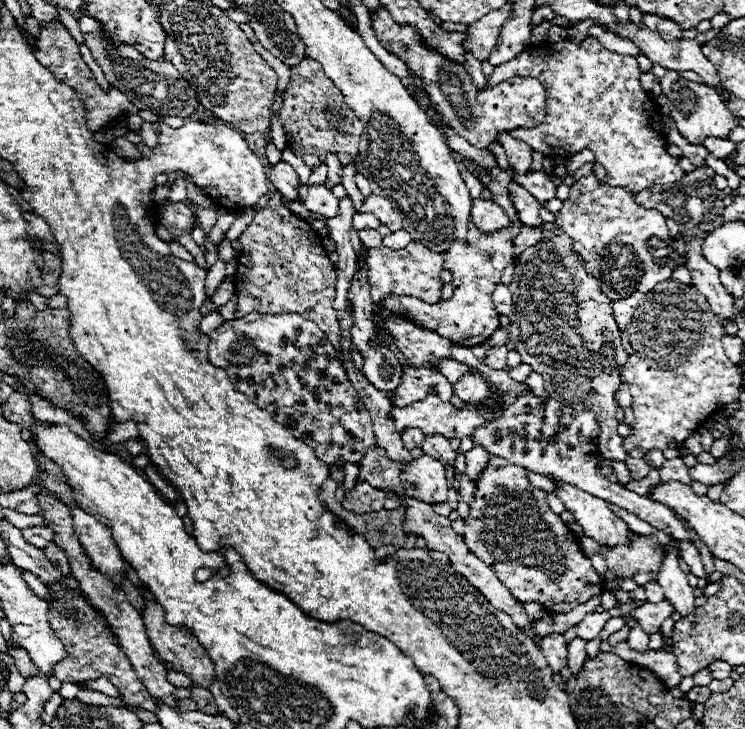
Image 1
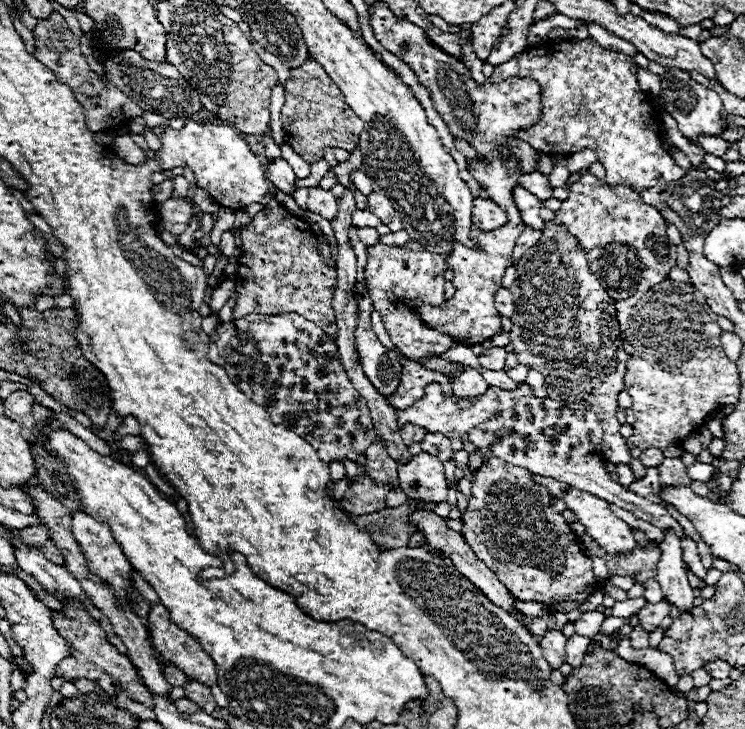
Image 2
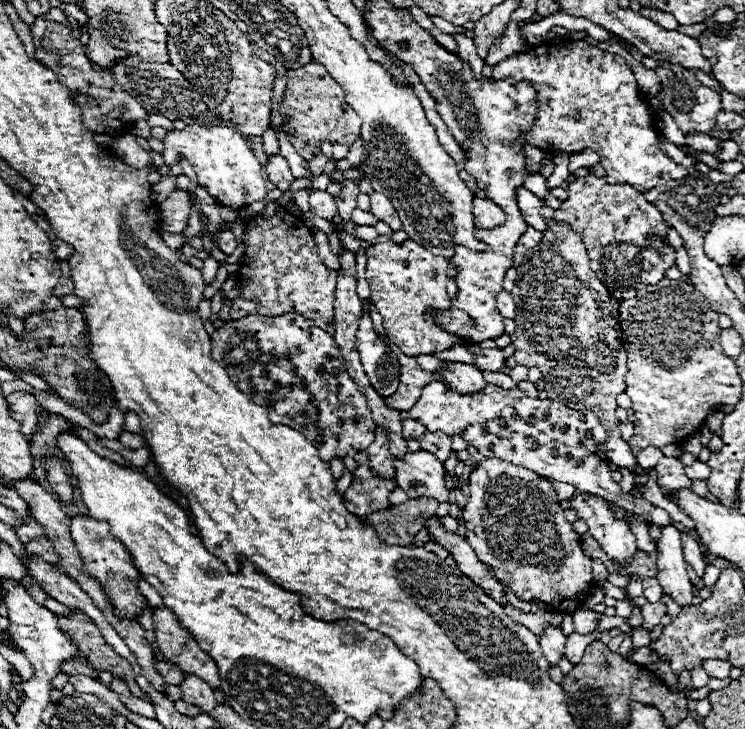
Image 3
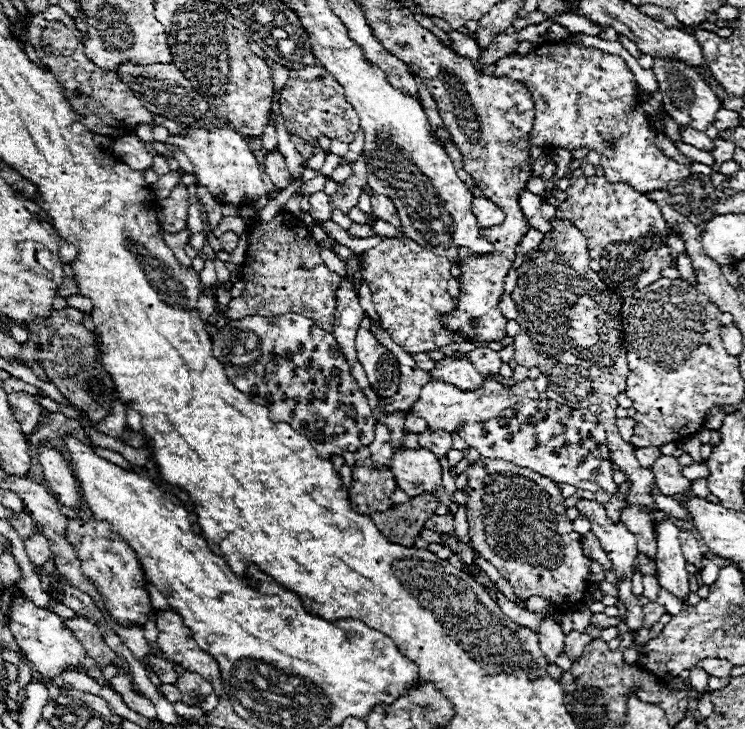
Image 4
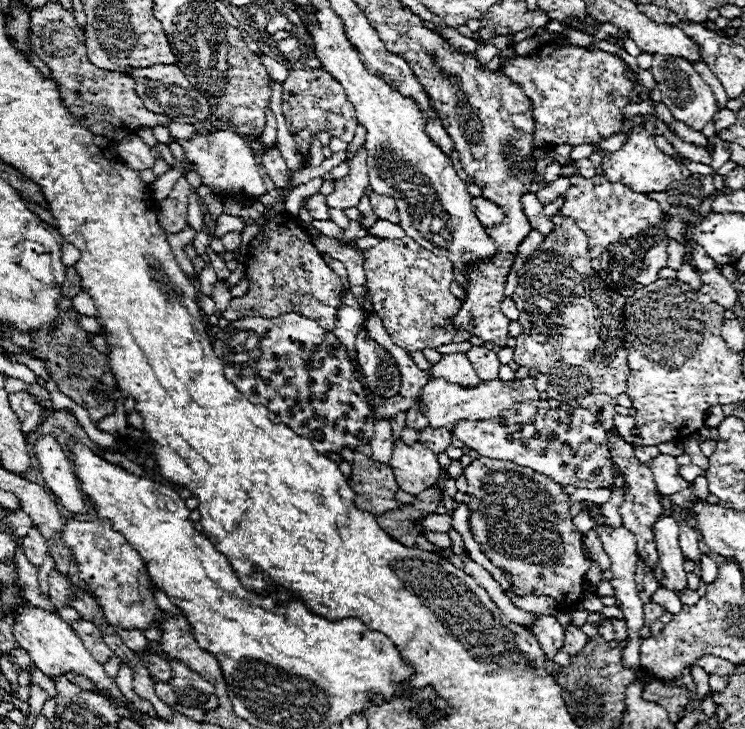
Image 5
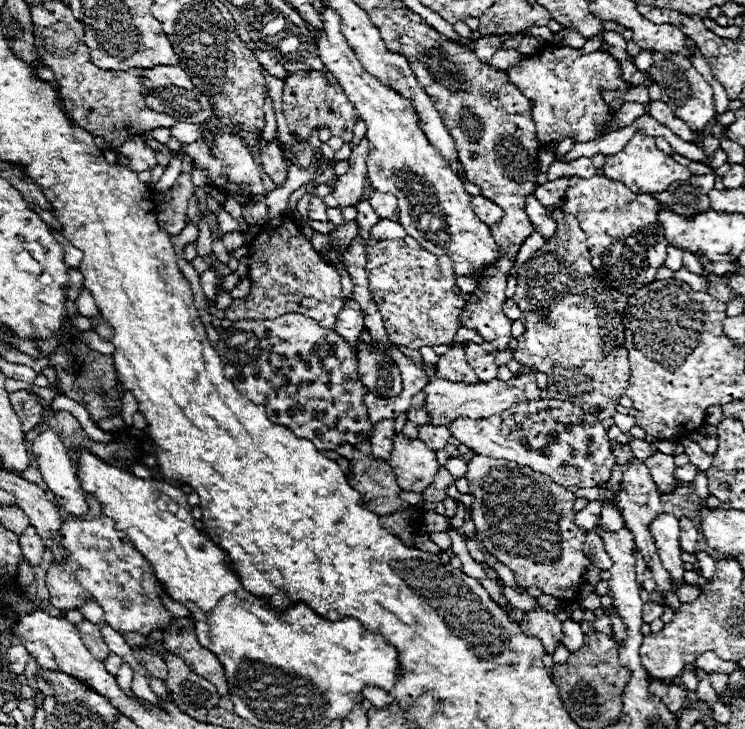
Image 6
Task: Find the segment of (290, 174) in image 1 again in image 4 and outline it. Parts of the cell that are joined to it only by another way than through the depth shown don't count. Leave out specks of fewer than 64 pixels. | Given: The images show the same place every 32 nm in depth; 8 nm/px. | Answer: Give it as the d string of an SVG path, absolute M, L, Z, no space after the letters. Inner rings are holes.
M272 152L272 154L266 154L266 160L264 160L264 166L266 166L266 174L268 178L272 180L272 184L280 190L284 190L286 186L292 184L292 174L286 166L286 160L282 158L280 152Z

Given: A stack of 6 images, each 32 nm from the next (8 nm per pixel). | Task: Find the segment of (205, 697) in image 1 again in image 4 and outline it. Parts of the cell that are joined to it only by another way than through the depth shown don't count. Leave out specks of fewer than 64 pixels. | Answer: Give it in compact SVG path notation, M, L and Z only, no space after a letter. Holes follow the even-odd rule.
M174 664L176 672L180 674L180 680L176 682L176 688L182 692L182 702L190 706L198 706L204 712L210 712L218 706L218 698L214 694L214 688L198 674L186 672L182 666Z

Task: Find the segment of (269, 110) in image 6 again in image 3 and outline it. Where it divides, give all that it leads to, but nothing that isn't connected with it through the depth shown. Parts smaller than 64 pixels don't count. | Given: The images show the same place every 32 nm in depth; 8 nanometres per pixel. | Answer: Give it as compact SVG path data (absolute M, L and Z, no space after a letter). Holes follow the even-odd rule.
M268 128L268 130L264 132L262 140L264 140L264 154L266 154L266 156L274 156L274 154L280 154L280 148L278 148L278 140L276 140L276 136L274 136L274 130L272 130L272 128Z

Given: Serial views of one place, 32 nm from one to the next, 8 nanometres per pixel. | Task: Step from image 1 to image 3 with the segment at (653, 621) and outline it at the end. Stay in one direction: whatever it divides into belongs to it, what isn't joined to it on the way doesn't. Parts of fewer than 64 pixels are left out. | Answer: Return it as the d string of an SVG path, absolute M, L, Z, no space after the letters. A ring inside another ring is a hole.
M662 602L642 606L642 628L650 632L654 626L660 624L662 616L666 616L666 614L668 614L668 610L666 610L666 604L662 604Z

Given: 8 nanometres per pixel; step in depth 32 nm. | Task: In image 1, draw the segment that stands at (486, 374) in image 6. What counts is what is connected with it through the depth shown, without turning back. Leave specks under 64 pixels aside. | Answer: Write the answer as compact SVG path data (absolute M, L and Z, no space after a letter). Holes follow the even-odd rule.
M502 344L502 346L492 346L486 352L484 364L494 368L494 370L504 370L506 368L506 360L508 360L508 348L506 348L506 344Z

